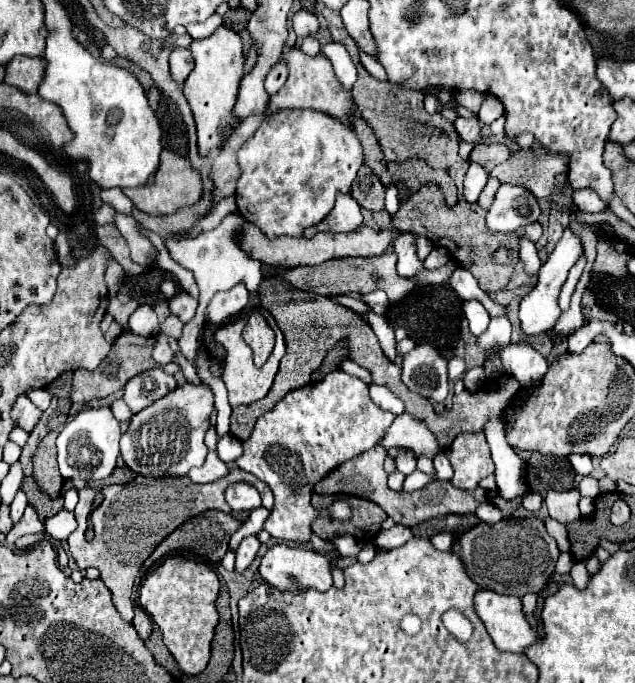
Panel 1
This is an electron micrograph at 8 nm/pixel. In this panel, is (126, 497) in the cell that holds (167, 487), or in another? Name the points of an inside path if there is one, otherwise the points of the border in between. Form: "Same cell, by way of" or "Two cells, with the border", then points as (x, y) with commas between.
Same cell, by way of (146, 490)

